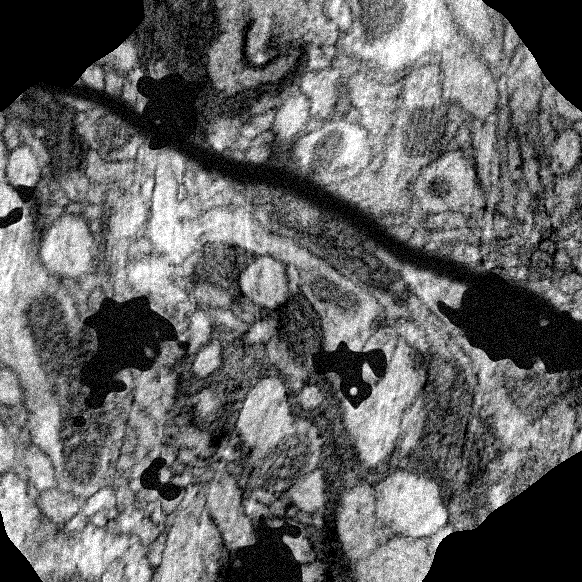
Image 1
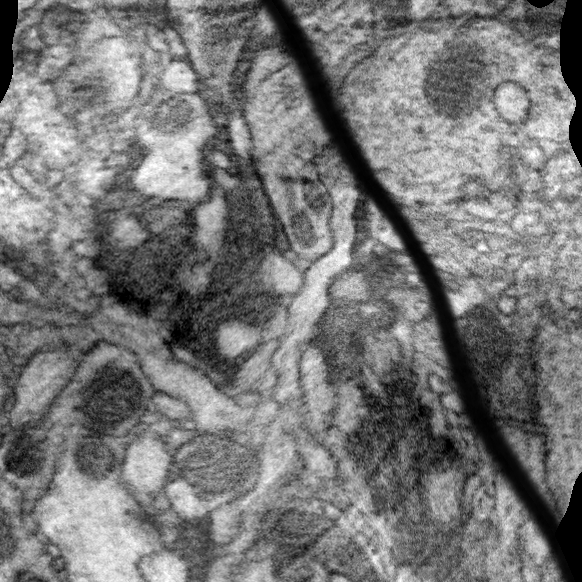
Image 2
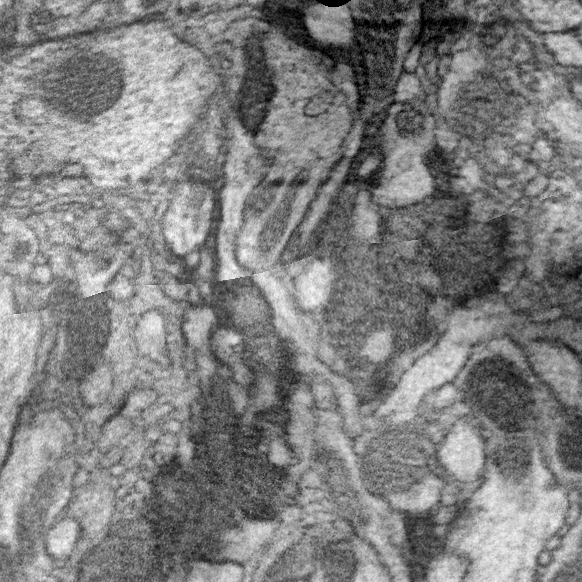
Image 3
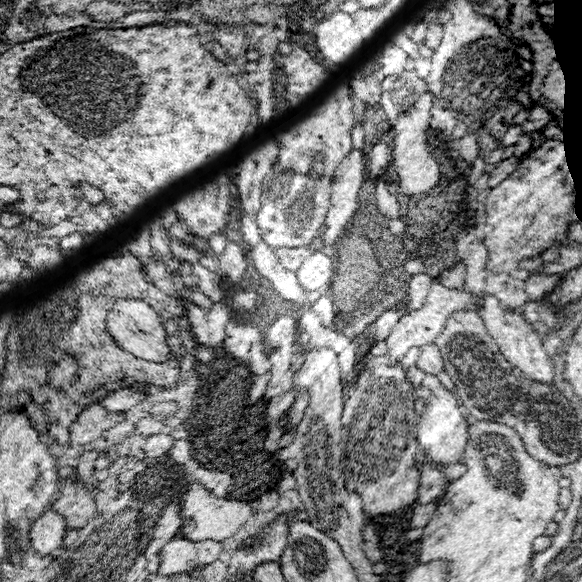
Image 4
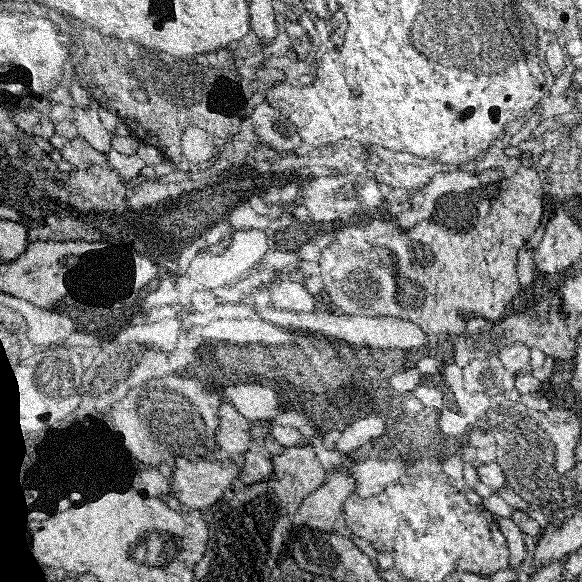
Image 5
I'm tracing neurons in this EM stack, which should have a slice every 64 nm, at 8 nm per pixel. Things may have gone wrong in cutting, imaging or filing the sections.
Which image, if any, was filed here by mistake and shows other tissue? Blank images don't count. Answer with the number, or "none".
none

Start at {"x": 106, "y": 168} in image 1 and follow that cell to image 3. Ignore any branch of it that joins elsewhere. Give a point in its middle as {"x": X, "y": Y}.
{"x": 397, "y": 528}

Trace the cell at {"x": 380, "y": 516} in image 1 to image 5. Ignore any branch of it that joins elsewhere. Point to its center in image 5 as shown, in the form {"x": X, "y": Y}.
{"x": 563, "y": 239}

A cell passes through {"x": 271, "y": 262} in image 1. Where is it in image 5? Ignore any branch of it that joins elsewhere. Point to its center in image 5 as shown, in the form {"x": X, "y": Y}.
{"x": 289, "y": 297}

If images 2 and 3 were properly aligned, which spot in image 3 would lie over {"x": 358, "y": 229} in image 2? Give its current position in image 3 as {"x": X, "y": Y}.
{"x": 214, "y": 233}

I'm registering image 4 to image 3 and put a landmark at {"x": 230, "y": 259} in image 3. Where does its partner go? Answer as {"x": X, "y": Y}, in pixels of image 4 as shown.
{"x": 259, "y": 243}

